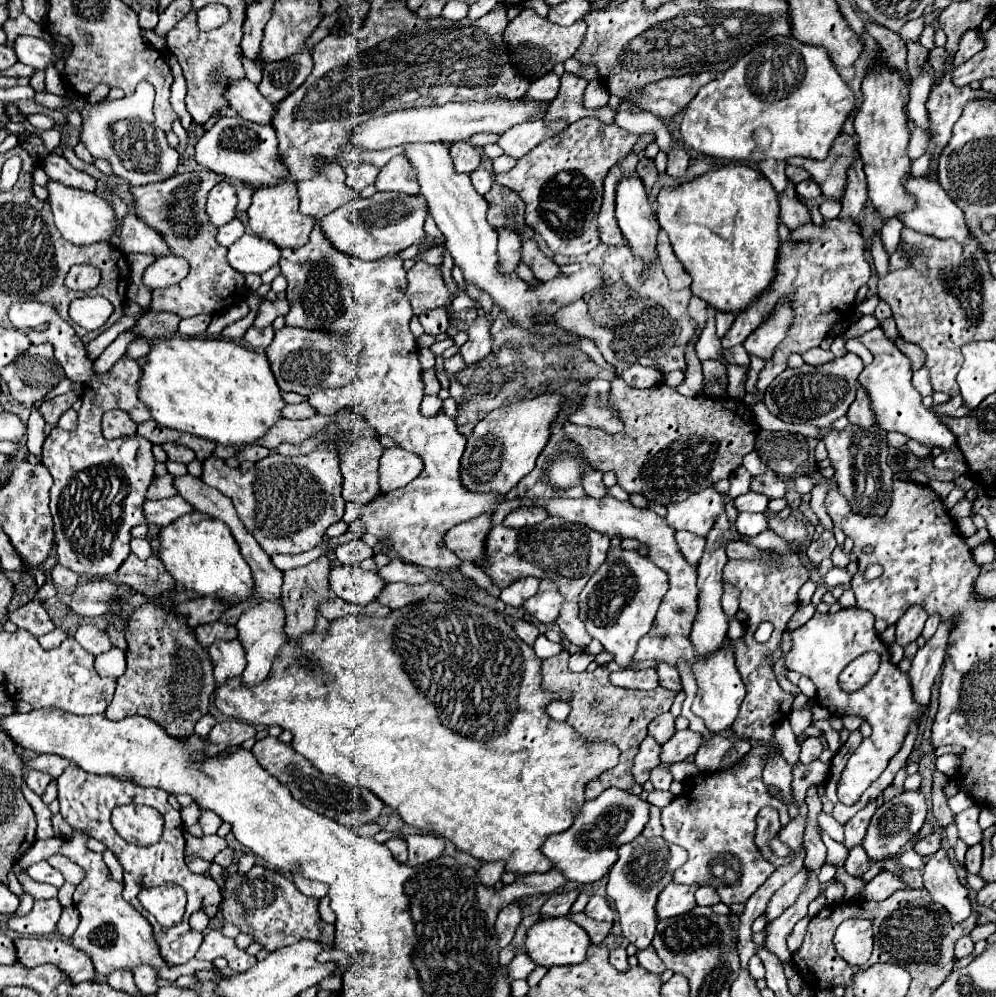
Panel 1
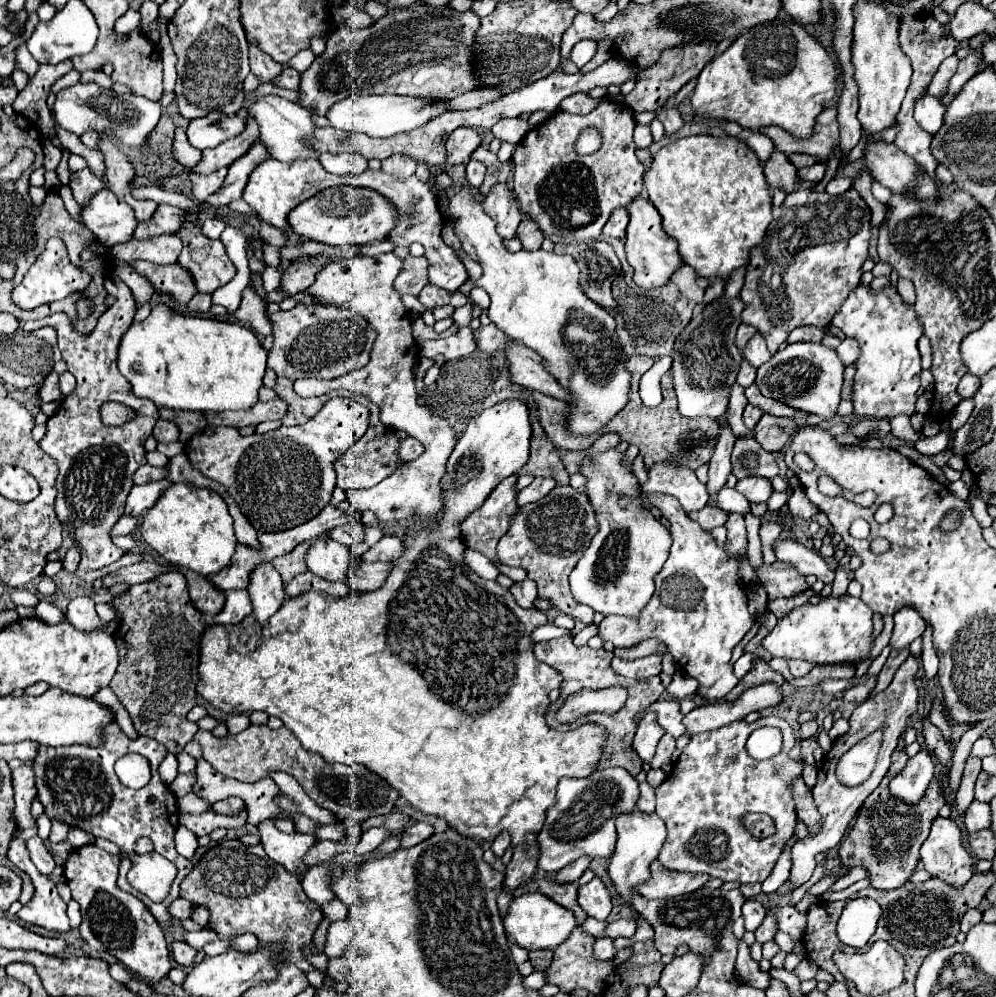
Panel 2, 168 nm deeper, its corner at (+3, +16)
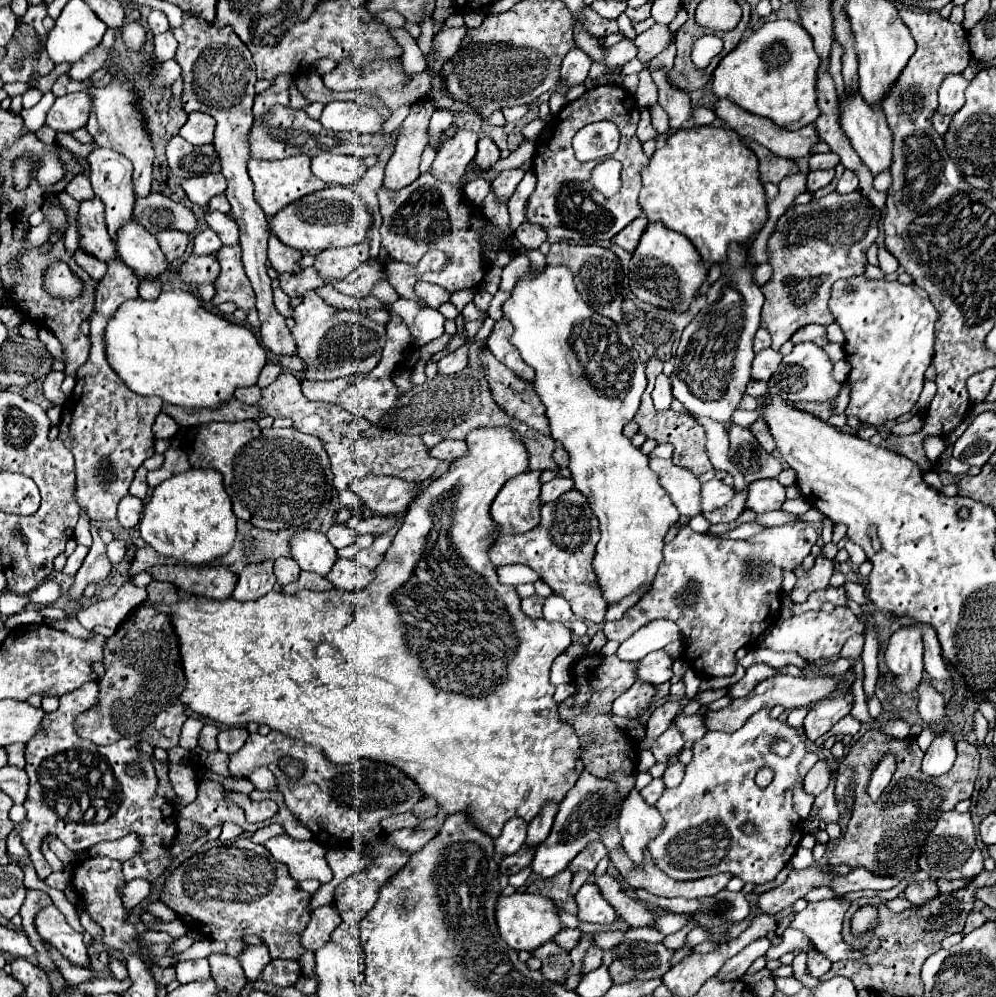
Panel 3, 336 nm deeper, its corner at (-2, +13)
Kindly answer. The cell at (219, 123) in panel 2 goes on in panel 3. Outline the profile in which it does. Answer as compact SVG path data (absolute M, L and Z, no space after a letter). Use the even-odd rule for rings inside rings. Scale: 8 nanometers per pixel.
M195 111L195 113L189 113L189 119L181 127L179 135L193 145L207 145L207 143L213 143L215 127L216 121L213 117L209 117L207 113Z

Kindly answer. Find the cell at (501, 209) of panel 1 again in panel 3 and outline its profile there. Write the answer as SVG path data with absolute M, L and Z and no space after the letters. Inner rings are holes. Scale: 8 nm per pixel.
M481 137L479 139L479 151L477 151L477 157L479 165L489 171L489 167L499 159L499 147L491 141L491 137Z

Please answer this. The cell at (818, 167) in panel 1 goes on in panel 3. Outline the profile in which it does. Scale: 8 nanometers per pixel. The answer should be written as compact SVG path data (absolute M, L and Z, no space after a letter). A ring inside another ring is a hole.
M725 97L715 101L715 109L713 109L713 111L715 111L715 115L717 115L725 125L729 125L731 129L735 129L741 137L749 137L749 139L757 141L759 145L767 147L769 151L773 151L775 155L783 155L785 159L801 159L801 157L805 157L805 155L809 155L809 153L811 153L811 147L819 141L819 137L815 135L815 127L813 127L813 125L807 125L807 127L803 127L803 129L799 129L799 131L787 131L787 129L775 125L771 119L765 119L765 117L747 113L745 109L741 109L739 105L735 105L733 101L729 101L729 99L725 99Z

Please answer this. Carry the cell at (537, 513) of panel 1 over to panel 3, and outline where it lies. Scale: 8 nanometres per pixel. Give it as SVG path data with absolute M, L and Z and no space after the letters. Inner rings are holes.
M555 477L553 481L543 483L543 487L541 487L541 501L543 501L543 503L555 501L555 499L559 499L565 491L571 491L571 489L573 489L573 479L571 479L571 477Z

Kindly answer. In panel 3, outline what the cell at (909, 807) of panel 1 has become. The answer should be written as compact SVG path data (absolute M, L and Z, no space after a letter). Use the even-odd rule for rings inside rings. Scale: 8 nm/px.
M943 731L939 733L931 747L927 749L925 753L925 759L923 759L923 773L925 775L931 775L931 777L939 777L943 775L949 767L953 767L953 761L957 757L957 751L955 751L955 741L953 741L953 735L949 731Z

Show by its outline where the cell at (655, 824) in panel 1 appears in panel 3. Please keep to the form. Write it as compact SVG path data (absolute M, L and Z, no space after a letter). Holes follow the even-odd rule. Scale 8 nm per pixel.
M653 779L647 787L641 789L641 795L643 795L643 799L647 799L647 803L653 803L653 805L655 805L663 791L665 791L665 783L663 783L663 779Z

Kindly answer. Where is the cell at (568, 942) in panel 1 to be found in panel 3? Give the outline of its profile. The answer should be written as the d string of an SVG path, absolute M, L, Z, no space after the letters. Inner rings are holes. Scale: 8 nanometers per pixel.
M513 893L511 897L499 895L495 903L495 921L499 927L501 939L515 951L533 951L541 947L545 941L553 939L557 931L561 929L561 921L557 915L559 907L551 903L551 899L543 899L541 895L529 895L529 893Z

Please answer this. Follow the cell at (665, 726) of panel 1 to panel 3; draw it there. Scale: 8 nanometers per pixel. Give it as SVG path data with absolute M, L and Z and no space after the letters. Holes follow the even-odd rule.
M677 715L675 723L687 743L695 743L707 733L707 727L701 715Z

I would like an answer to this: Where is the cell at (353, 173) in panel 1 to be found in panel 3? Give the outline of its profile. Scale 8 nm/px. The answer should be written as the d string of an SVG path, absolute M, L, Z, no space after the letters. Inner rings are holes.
M323 151L311 159L311 171L329 185L353 185L365 175L367 167L353 155L333 155Z

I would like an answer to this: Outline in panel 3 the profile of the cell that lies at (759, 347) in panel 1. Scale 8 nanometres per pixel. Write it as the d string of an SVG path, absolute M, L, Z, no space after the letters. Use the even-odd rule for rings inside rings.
M765 349L765 351L759 351L753 359L753 369L751 369L751 379L755 381L769 381L771 375L775 373L775 369L779 367L783 355L779 351L773 351L773 349Z

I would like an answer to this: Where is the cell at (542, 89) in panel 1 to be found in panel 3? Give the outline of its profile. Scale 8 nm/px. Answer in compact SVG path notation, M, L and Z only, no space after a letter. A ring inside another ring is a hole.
M437 109L437 111L433 113L433 117L431 117L431 123L429 123L429 131L433 133L431 137L441 139L441 137L443 137L441 133L445 133L447 127L451 127L451 123L453 123L453 113Z

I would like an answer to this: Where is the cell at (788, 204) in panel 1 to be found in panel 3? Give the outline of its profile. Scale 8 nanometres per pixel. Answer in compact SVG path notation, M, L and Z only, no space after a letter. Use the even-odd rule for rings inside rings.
M749 141L749 147L759 159L759 179L761 179L761 183L775 183L777 185L777 183L781 183L783 177L793 175L793 173L799 171L795 161L777 157L755 141Z

